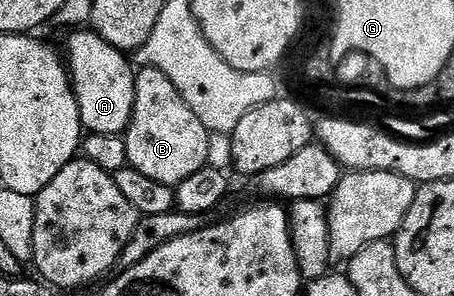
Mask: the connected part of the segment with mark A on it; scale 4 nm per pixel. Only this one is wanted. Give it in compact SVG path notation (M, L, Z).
M84 27L68 37L71 38L67 41L66 56L69 58L71 86L81 111L84 130L101 135L126 134L133 119L136 66L122 49L113 47L90 28Z

